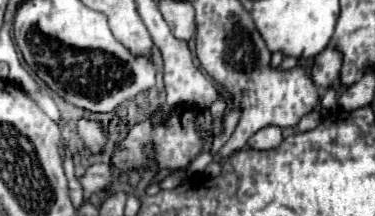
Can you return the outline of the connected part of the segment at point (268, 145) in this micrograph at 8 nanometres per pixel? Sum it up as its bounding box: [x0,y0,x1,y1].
[247,126,283,150]

